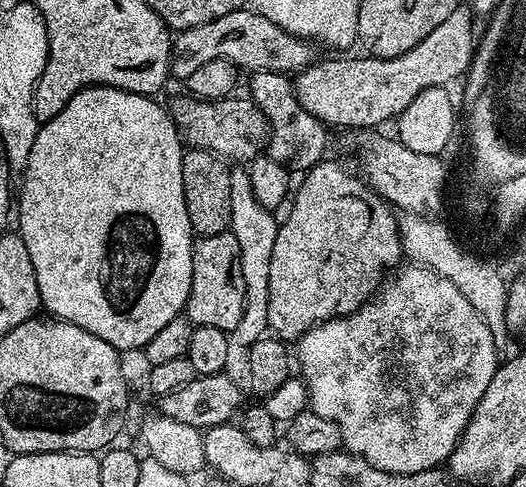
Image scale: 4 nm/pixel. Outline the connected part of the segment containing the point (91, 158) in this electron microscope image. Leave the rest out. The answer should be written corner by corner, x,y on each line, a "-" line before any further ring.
88,86
76,92
76,96
72,96
72,100
68,100
64,108
52,116
52,120
39,125
28,164
20,178
22,195
16,198
16,230
28,248
45,313
63,322
76,324
84,328
84,332
92,332
92,336
100,336
100,340
112,344
119,352
145,348
148,340
152,340
152,336
156,336
168,320
179,317
185,311
192,288
192,256
196,235
188,220
188,204
184,204
184,139
178,133
178,126
170,117
167,107
154,101
158,100
145,94
117,90
114,86

